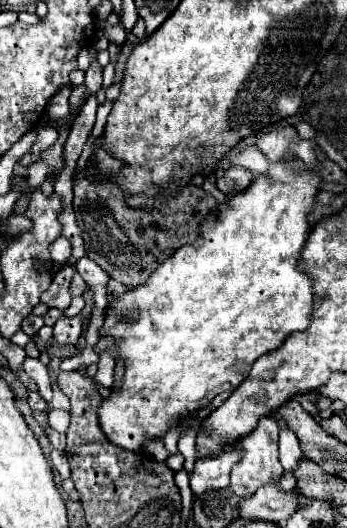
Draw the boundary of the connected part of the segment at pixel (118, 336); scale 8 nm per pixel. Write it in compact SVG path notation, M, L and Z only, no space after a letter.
M300 141L300 143L292 145L292 153L304 163L302 173L294 173L292 167L286 161L274 163L272 169L270 169L270 179L256 177L246 191L230 195L228 203L218 205L218 211L212 211L208 215L208 221L204 221L204 225L200 227L200 237L192 245L186 245L184 249L178 249L168 261L158 265L158 269L152 273L152 277L144 285L128 289L112 305L108 305L108 309L104 311L104 325L100 327L100 337L112 337L116 343L108 345L106 351L112 353L118 361L124 361L124 379L120 383L120 389L112 389L110 395L98 407L100 429L108 437L110 443L118 445L120 449L132 451L132 453L142 453L144 445L148 441L162 439L184 417L188 417L190 413L210 405L212 399L218 393L228 391L228 389L236 389L248 377L248 371L252 369L252 365L254 365L254 361L258 357L262 357L264 353L276 351L278 347L282 347L284 339L290 333L304 331L310 325L312 281L310 281L308 275L298 271L298 261L300 261L300 253L302 253L302 247L304 247L306 237L308 237L308 219L306 217L308 217L308 213L312 209L312 201L314 201L314 195L318 193L318 183L320 183L320 177L314 171L316 165L320 165L318 159L316 159L314 149L316 149L316 141Z

